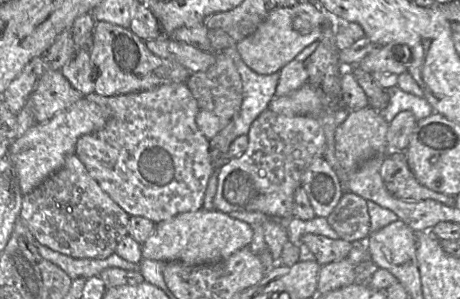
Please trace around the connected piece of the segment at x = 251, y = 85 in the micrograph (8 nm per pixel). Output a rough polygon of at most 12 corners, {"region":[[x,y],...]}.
{"region":[[235,47],[230,57],[240,75],[242,104],[232,140],[247,135],[275,98],[279,73],[248,68]]}

